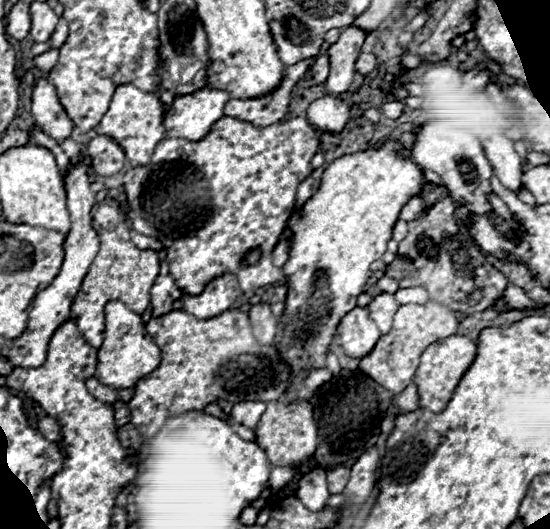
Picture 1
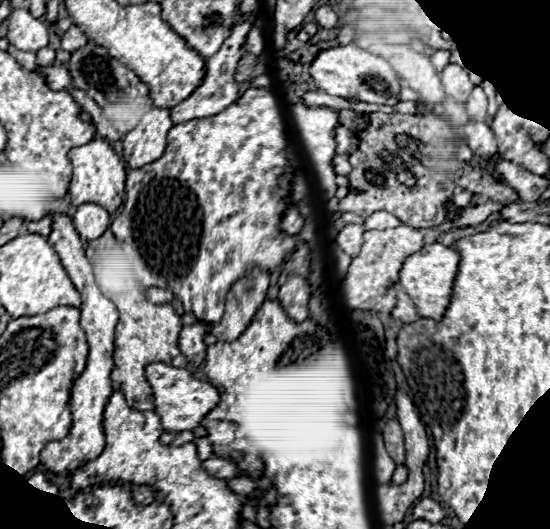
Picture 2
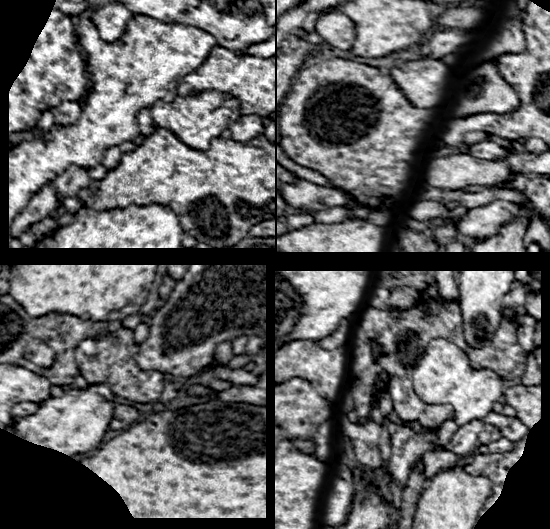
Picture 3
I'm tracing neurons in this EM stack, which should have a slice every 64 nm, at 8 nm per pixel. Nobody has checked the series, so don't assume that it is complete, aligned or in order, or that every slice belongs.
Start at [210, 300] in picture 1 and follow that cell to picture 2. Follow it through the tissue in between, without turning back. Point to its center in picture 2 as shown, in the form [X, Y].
[243, 302]

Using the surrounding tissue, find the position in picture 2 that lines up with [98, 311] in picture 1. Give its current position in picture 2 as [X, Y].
[140, 377]

